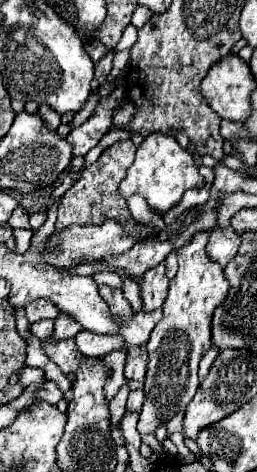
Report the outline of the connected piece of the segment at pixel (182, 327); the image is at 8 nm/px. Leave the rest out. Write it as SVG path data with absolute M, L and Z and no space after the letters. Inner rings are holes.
M208 231L194 233L192 239L178 249L178 273L170 281L168 297L164 301L164 317L154 327L146 345L150 363L146 373L146 401L140 411L140 433L154 433L158 423L172 419L180 409L186 409L194 397L198 381L198 363L212 347L210 321L214 309L228 293L228 281L216 261L206 255Z

